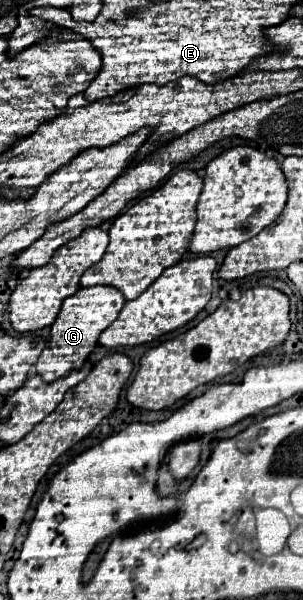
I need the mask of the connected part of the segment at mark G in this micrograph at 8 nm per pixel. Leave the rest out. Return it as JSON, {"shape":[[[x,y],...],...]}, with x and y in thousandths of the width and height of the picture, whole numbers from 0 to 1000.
{"shape":[[[307,475],[307,478],[267,478],[248,492],[221,495],[201,508],[201,518],[168,542],[162,572],[129,592],[116,615],[142,628],[142,635],[168,638],[195,628],[215,628],[228,618],[261,615],[274,602],[294,595],[307,578],[320,575],[320,562],[340,548],[353,548],[393,525],[399,512],[413,505],[413,495],[360,475]]]}

